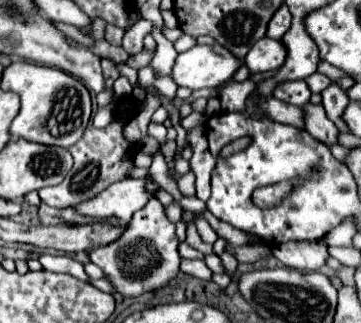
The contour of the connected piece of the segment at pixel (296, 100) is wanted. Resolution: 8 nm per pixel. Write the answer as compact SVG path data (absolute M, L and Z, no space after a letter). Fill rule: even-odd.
M286 80L286 82L280 82L274 90L272 90L274 98L278 100L284 100L288 104L294 104L294 106L302 106L310 100L310 88L306 86L304 80Z

